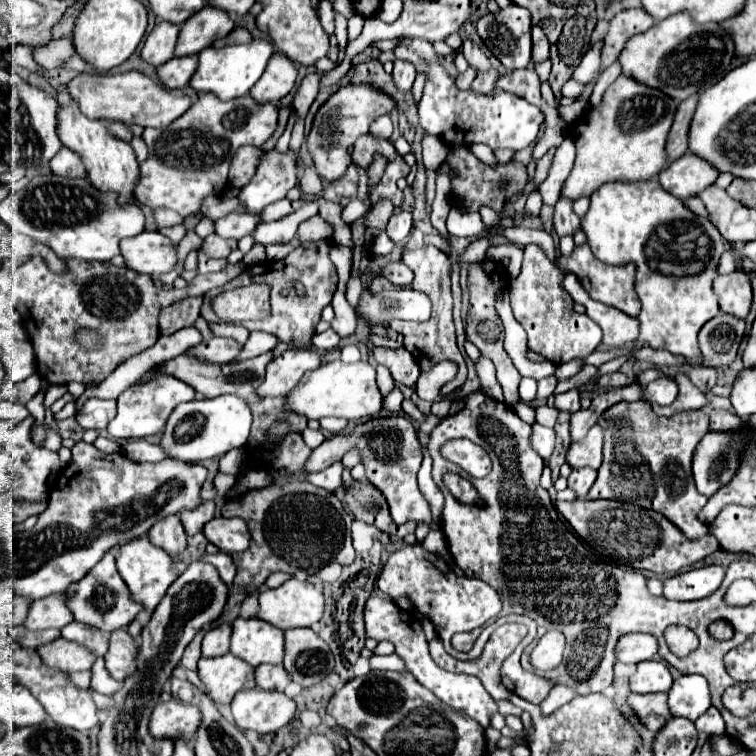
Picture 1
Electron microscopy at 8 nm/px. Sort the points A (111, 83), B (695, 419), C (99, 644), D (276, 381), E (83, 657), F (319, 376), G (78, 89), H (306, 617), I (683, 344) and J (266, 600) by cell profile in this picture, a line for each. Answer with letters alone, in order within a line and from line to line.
A G
B
C
D
E
F
H J
I

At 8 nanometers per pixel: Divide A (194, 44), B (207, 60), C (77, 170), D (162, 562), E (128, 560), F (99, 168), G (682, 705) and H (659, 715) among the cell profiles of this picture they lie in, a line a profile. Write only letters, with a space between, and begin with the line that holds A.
A
B
C
D E
F
G
H

